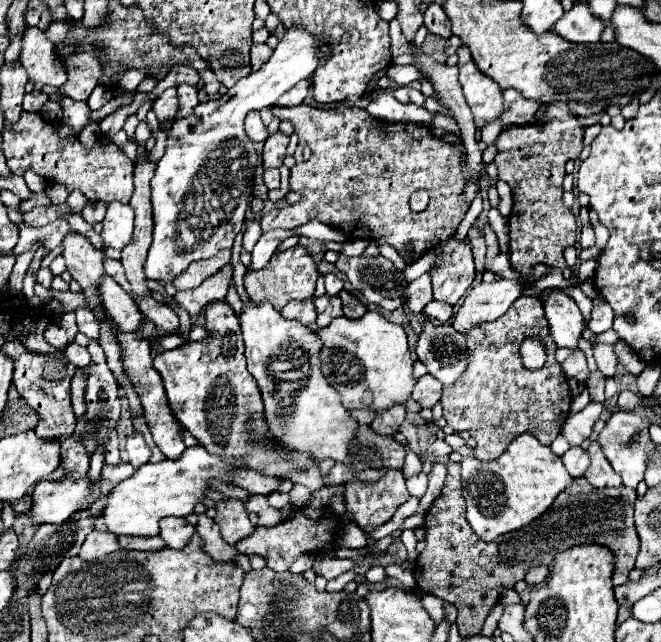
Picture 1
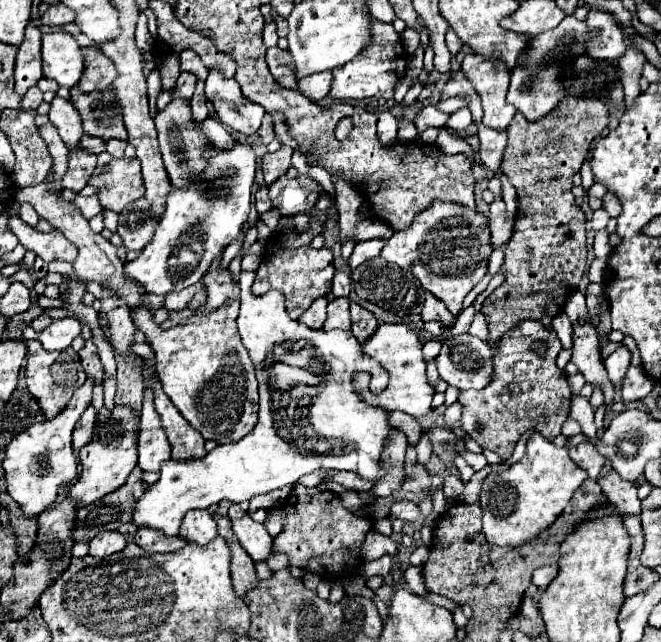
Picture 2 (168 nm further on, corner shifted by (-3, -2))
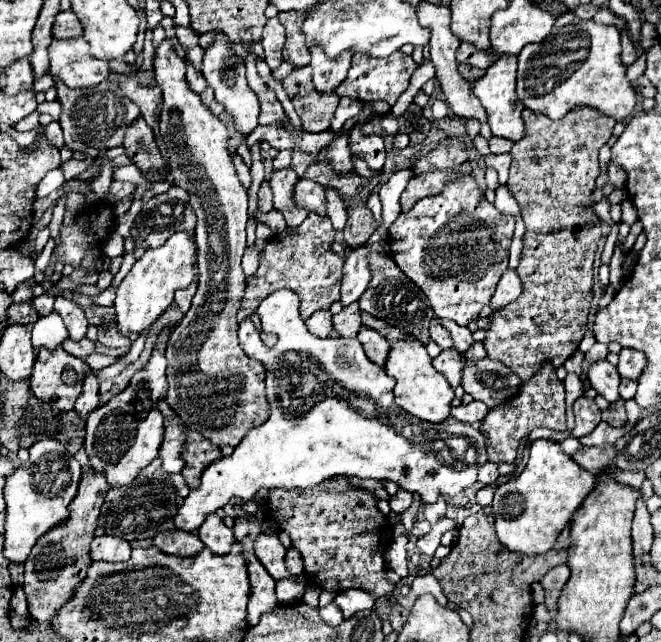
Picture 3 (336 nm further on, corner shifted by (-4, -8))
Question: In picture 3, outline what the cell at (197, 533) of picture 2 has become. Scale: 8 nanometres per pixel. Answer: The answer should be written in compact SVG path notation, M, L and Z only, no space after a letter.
M217 514L207 516L207 520L203 522L203 526L197 530L197 536L201 538L201 542L211 552L215 552L219 556L225 556L231 550L231 544L235 542L233 530L227 528Z

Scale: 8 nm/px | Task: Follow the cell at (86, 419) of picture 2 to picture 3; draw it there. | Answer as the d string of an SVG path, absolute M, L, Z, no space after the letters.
M89 372L89 374L85 376L83 392L81 392L81 396L77 398L75 410L79 412L81 418L87 418L89 412L93 412L97 406L99 406L99 382L95 380L95 374Z

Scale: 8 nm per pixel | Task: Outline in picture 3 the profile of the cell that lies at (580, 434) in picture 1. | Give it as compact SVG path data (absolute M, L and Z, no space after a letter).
M601 360L601 362L593 364L593 366L589 368L587 380L589 380L589 384L591 384L601 396L605 396L607 402L617 402L617 400L621 400L619 390L617 390L621 376L619 376L617 368L615 368L613 364L609 364L607 360Z

